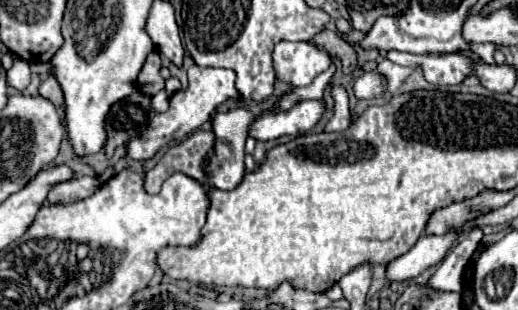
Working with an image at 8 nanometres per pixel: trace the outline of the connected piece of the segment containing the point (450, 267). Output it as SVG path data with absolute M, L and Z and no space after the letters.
M480 228L470 230L470 234L462 242L458 242L452 248L452 252L446 254L440 268L426 282L426 288L438 290L438 292L462 292L466 266L474 254L474 250L478 248L480 240L482 240L482 230Z

